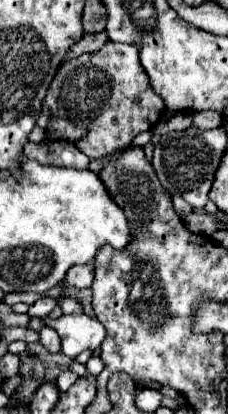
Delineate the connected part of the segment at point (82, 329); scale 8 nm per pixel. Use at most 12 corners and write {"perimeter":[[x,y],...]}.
{"perimeter":[[86,314],[43,320],[60,334],[62,352],[96,350],[104,326]]}

